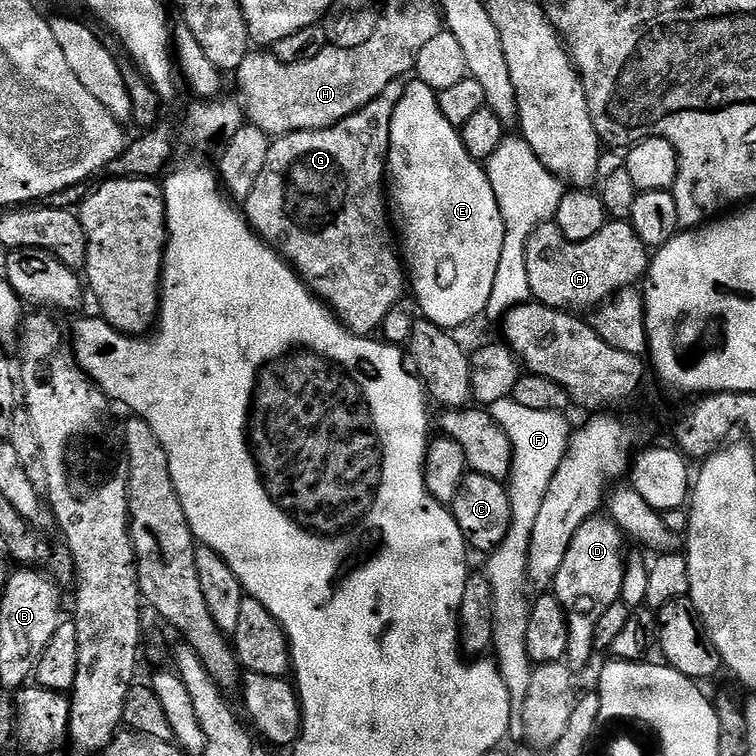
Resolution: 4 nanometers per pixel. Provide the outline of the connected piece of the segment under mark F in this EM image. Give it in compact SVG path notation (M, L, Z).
M511 398L499 400L490 405L493 418L500 423L506 438L512 443L512 475L506 481L512 525L506 538L496 547L496 551L487 557L486 575L494 590L494 606L496 607L495 643L516 644L516 648L508 648L498 659L498 667L506 682L506 690L510 690L512 703L512 728L522 729L522 702L526 702L526 690L530 690L530 678L534 667L528 652L522 647L526 642L526 626L530 596L524 593L524 584L528 580L528 547L534 534L534 521L538 518L538 510L542 507L542 498L546 498L546 490L550 490L550 478L554 478L554 470L568 455L573 425L568 425L568 416L563 412L550 410L526 410L518 406Z

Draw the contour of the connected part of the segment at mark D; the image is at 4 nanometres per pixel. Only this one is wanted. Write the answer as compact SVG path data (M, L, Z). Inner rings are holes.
M593 518L582 522L570 542L570 550L566 550L566 558L562 558L562 566L558 570L554 581L554 594L558 602L564 608L564 613L568 619L568 655L567 663L573 669L579 670L583 664L588 664L594 657L594 626L598 626L598 618L610 607L615 600L621 599L623 574L626 567L626 557L624 558L625 537L619 528L612 523L611 519Z

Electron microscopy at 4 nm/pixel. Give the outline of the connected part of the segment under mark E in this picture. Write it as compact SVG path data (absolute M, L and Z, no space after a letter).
M415 78L409 79L404 84L404 93L394 110L394 118L390 122L390 146L386 161L386 200L390 205L390 224L398 237L402 263L406 269L407 279L410 281L410 292L423 319L434 322L440 328L457 330L456 328L462 327L463 324L470 323L475 316L483 317L490 299L490 290L494 287L494 278L498 274L498 262L502 259L504 223L502 214L498 210L498 198L494 198L494 190L490 186L487 171L482 167L481 161L470 158L466 146L462 146L462 138L458 129L450 122L446 122L446 114L442 114L440 98L436 89L426 86L426 82Z

